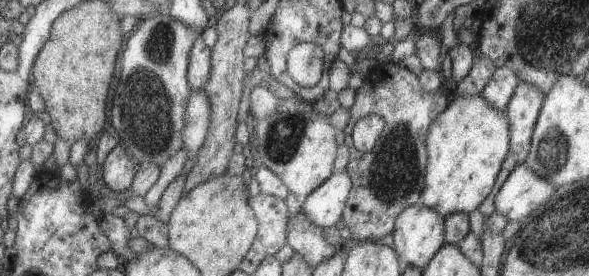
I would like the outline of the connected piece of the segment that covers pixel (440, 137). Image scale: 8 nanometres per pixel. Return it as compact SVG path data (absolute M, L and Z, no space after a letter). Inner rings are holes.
M468 95L456 97L446 111L442 111L432 125L430 125L426 137L428 164L425 177L425 185L422 193L423 204L443 218L452 213L470 214L484 202L490 195L502 163L508 156L510 147L510 123L506 112L492 107L482 95Z

